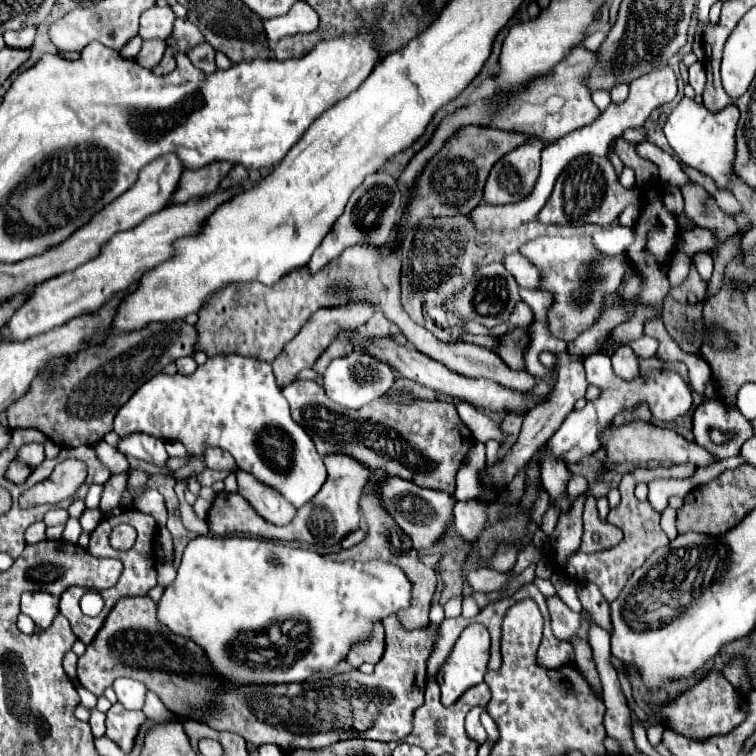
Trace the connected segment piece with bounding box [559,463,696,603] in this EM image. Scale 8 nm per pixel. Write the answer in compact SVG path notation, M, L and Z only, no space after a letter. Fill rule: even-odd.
M680 463L680 465L674 465L674 467L676 467L678 475L672 473L672 465L668 465L668 467L658 465L658 467L652 467L652 469L638 467L638 469L630 471L630 473L626 473L622 477L622 481L620 481L620 487L618 487L620 495L622 495L620 505L610 509L610 513L608 513L608 523L620 527L622 533L624 533L624 539L616 547L612 547L612 549L602 549L602 551L596 551L596 553L572 553L568 557L568 561L560 566L559 570L572 579L596 583L600 587L602 595L606 597L606 601L612 603L620 595L620 591L624 589L626 581L632 577L632 573L640 567L640 563L644 563L656 549L660 549L660 547L670 543L670 539L666 537L666 533L661 529L661 515L658 511L648 510L648 503L646 501L638 501L636 499L634 487L640 481L652 481L656 477L686 479L686 477L694 475L694 471L696 471L696 467L692 463ZM688 469L692 469L692 473L688 473ZM682 471L686 471L686 473L682 473ZM682 475L686 475L686 477L682 477Z

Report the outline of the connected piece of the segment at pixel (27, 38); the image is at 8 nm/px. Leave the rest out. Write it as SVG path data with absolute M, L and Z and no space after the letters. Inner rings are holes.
M26 27L26 29L20 29L20 31L6 31L4 41L6 41L8 47L28 49L28 47L32 47L34 35L36 35L36 27Z

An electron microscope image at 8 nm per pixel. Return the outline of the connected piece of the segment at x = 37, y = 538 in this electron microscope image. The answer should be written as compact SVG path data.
M43 521L33 523L25 531L25 541L27 544L34 544L46 539L46 527Z

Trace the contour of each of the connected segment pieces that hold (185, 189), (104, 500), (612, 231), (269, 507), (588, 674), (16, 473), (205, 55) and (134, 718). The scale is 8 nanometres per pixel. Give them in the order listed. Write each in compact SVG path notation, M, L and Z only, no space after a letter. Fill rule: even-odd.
M212 163L212 167L202 167L200 171L182 171L180 185L176 187L168 205L188 203L192 199L204 199L206 195L212 195L230 169L232 163Z
M120 473L120 475L112 475L106 483L104 483L104 493L102 493L99 509L101 511L107 511L108 509L114 509L126 489L126 479L128 475L126 473Z
M620 225L602 227L602 229L594 231L592 239L594 239L596 251L600 251L606 257L614 257L614 255L624 253L626 247L632 243L632 229L620 227Z
M236 471L238 477L238 493L252 505L252 509L272 525L286 525L294 519L296 509L282 497L276 495L270 487L256 481L254 475Z
M574 637L570 643L574 647L574 663L576 663L576 667L582 671L582 675L590 683L596 683L596 687L600 687L600 679L596 679L596 667L592 663L592 649L588 647L588 643L582 637Z
M13 461L6 472L6 478L15 484L22 484L31 474L32 469L29 467L18 465L18 462Z
M200 43L188 51L188 59L204 73L212 73L216 69L214 55L216 55L216 51L208 43Z
M116 703L106 713L106 737L112 739L124 753L128 753L134 745L136 731L144 721L146 717L142 711L128 711Z

